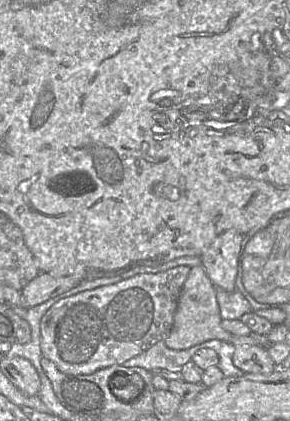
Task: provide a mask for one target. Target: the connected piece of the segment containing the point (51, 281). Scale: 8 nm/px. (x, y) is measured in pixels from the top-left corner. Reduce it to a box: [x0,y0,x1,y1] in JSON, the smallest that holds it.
[19,272,80,310]

